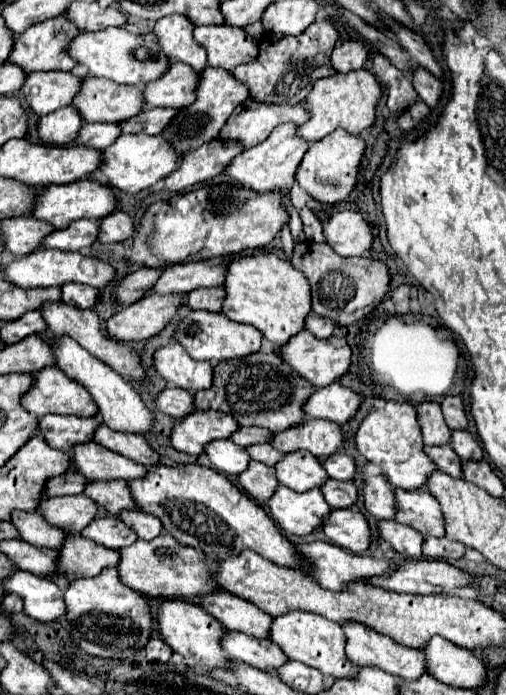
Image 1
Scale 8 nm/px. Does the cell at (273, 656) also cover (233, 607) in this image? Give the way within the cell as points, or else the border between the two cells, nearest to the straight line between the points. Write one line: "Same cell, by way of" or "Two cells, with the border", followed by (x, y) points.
Two cells, with the border (227, 631), (242, 632), (243, 635), (253, 636), (255, 639), (260, 640), (270, 639)

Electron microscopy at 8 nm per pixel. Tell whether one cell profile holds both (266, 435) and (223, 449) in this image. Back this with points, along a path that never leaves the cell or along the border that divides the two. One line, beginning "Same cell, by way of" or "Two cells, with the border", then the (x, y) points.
Two cells, with the border (230, 439), (232, 440), (232, 442), (234, 442), (234, 444), (238, 444), (238, 446), (242, 446), (242, 448), (246, 449)

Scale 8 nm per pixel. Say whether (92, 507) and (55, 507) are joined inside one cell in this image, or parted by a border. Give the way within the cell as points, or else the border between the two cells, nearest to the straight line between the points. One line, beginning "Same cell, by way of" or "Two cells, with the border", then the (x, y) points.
Same cell, by way of (73, 501)

